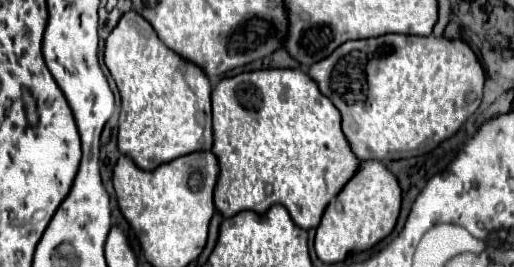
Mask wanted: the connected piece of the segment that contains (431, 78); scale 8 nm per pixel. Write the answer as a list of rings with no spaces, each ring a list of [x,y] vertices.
[[[382,35],[346,41],[328,59],[314,63],[308,69],[308,75],[342,113],[342,131],[352,153],[358,159],[376,161],[408,159],[436,149],[478,109],[484,87],[484,69],[470,45],[462,39],[446,39],[436,35]]]

